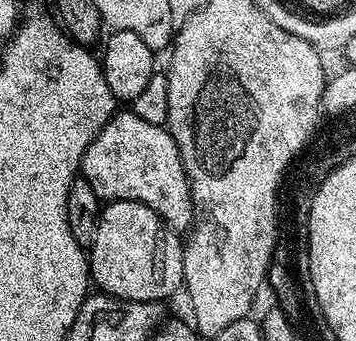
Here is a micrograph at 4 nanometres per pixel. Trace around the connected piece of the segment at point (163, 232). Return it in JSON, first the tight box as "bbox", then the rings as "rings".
{"bbox":[89,202,183,302],"rings":[[[109,202],[99,211],[99,223],[89,248],[91,281],[102,293],[126,302],[163,302],[183,286],[180,235],[140,202]]]}

